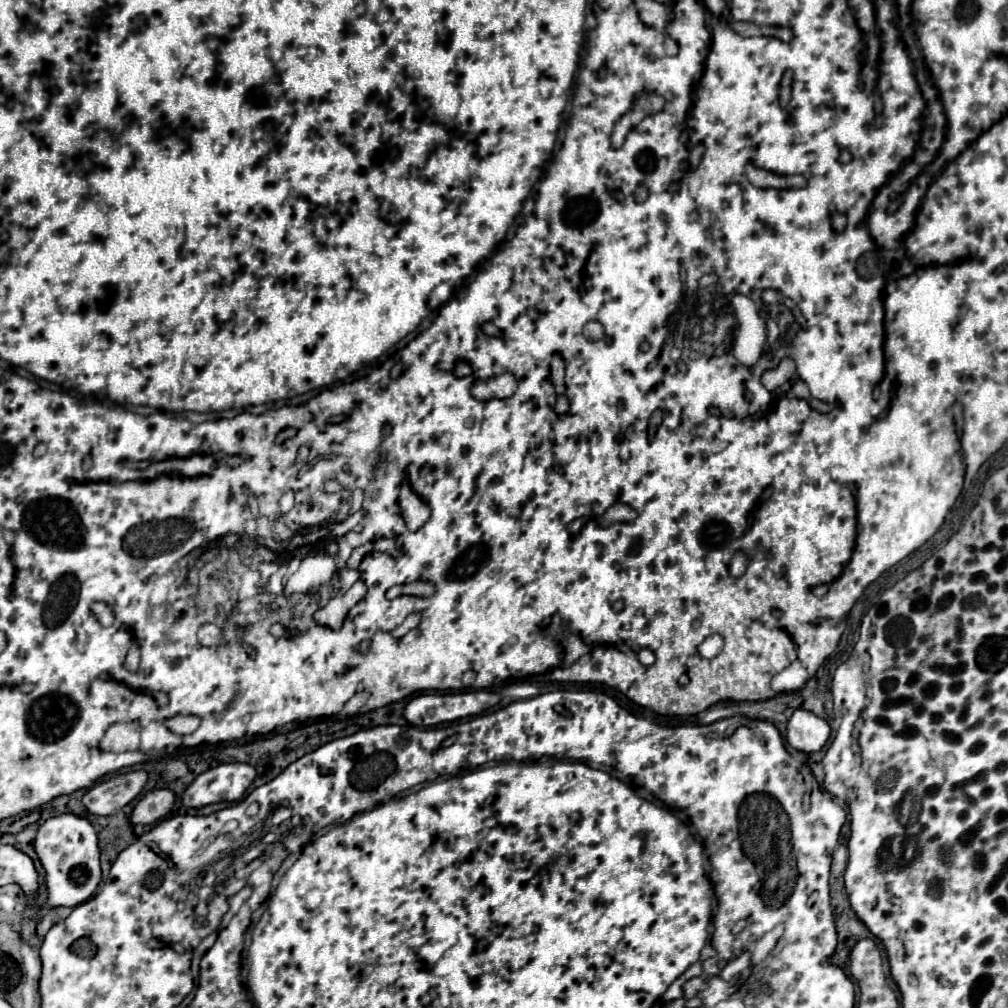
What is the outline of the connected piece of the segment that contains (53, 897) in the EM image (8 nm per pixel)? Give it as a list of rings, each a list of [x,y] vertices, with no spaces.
[[[60,814],[48,818],[36,834],[34,848],[44,870],[46,870],[46,888],[48,888],[48,904],[50,906],[78,906],[86,902],[98,888],[102,872],[100,872],[100,850],[96,830],[86,820],[74,814]]]

